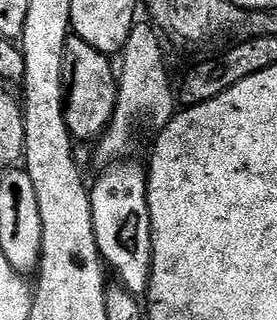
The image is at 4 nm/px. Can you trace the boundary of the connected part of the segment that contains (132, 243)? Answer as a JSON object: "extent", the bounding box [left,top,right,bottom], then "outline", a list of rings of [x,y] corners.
{"extent":[90,159,152,299],"outline":[[[117,159],[103,166],[104,170],[90,185],[90,207],[94,223],[94,239],[98,243],[100,256],[104,258],[107,272],[113,273],[115,280],[127,293],[140,299],[148,292],[148,283],[152,274],[152,224],[148,206],[148,175],[143,164],[129,159]]]}

